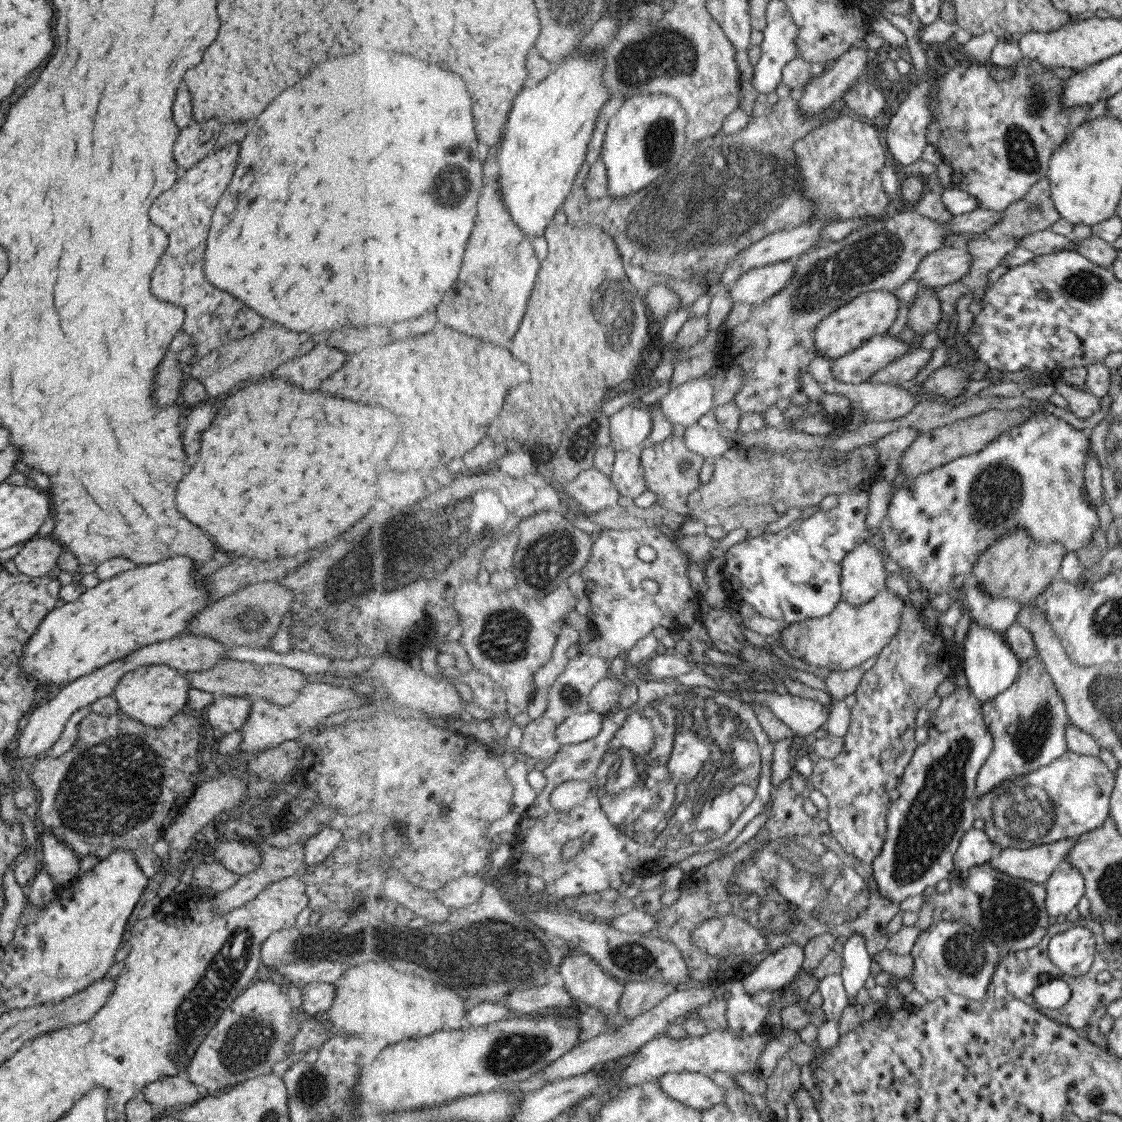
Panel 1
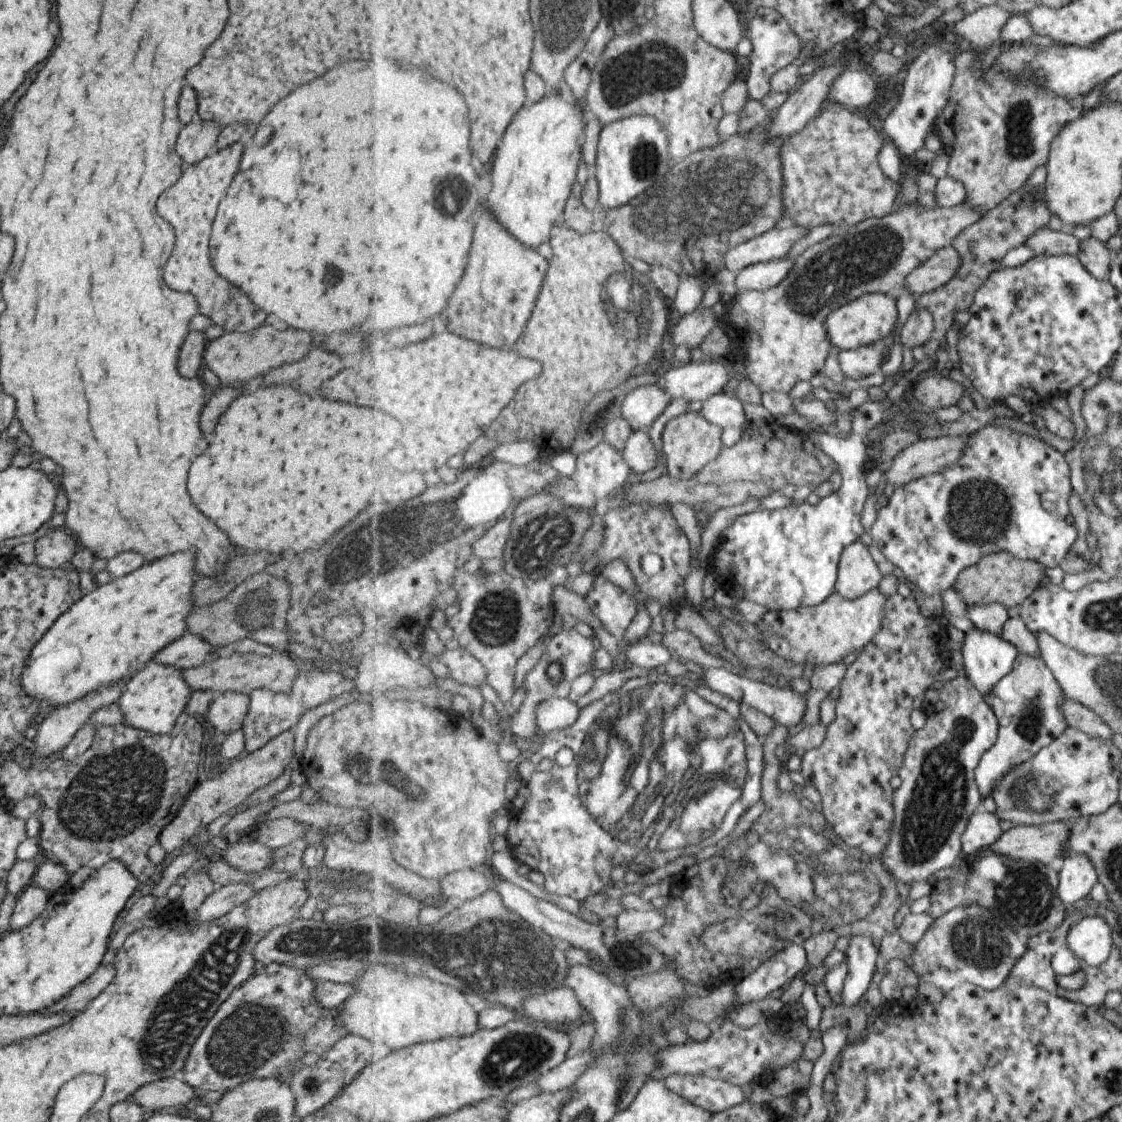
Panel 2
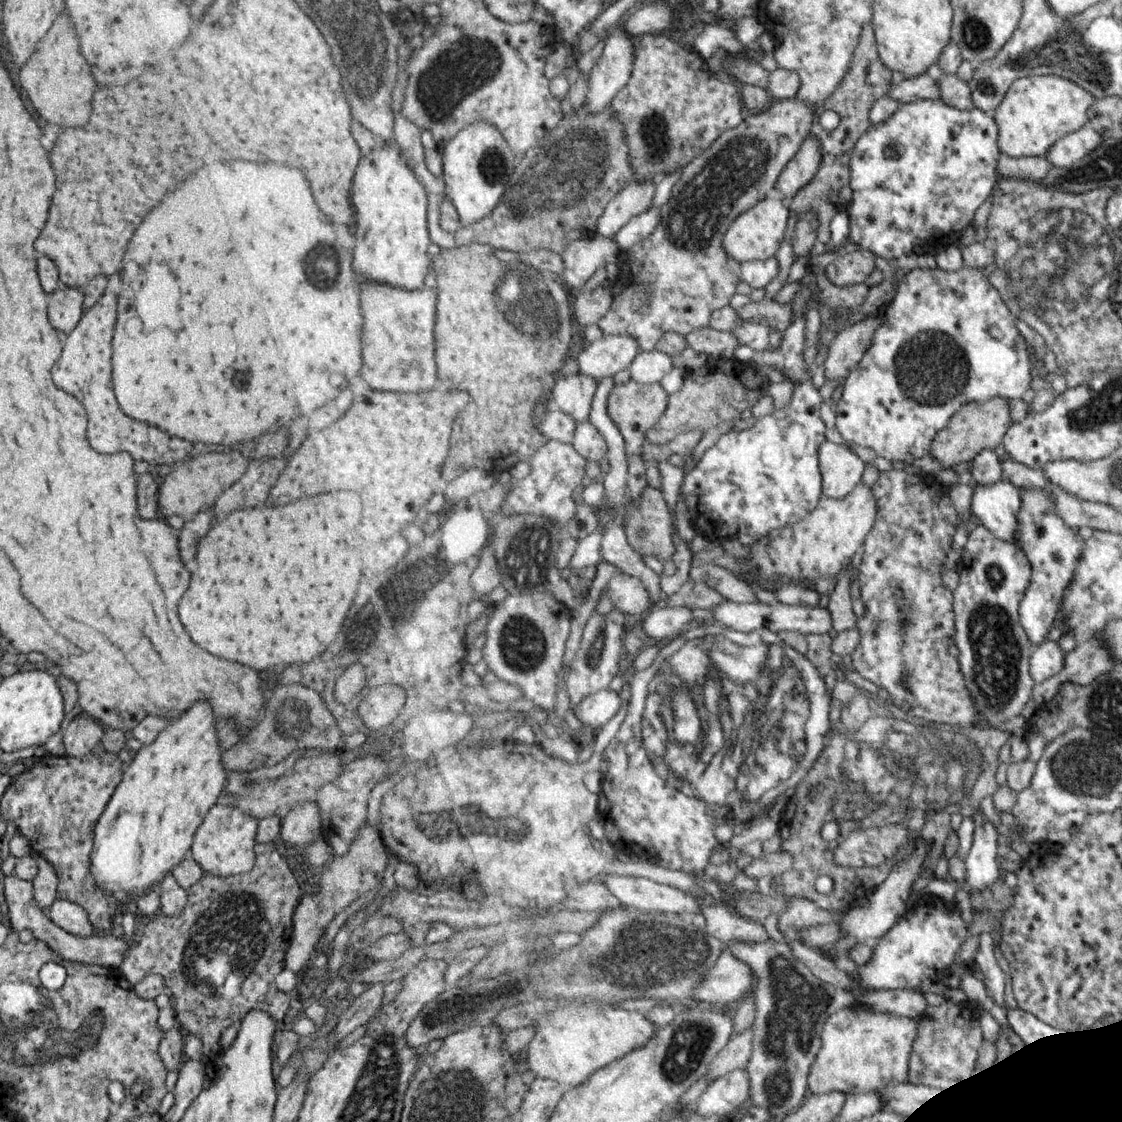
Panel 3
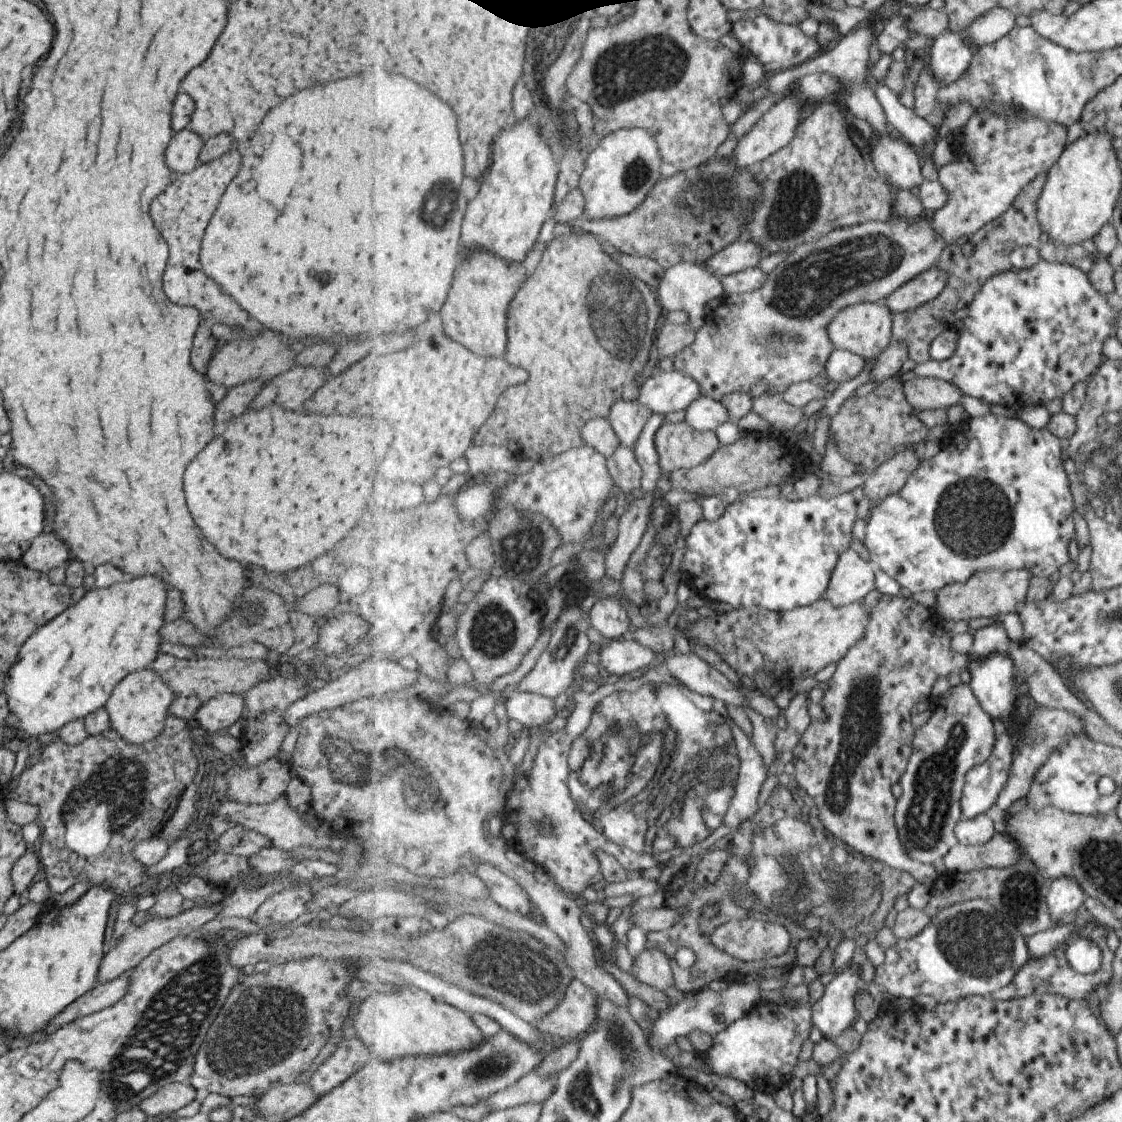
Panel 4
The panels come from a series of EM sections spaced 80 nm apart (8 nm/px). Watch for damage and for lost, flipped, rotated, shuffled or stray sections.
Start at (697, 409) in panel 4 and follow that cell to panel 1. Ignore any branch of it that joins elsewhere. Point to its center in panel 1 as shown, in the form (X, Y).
(709, 444)

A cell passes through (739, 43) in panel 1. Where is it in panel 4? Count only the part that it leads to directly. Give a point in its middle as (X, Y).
(708, 15)

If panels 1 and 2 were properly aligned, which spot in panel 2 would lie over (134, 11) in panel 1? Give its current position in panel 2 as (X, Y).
(141, 3)

